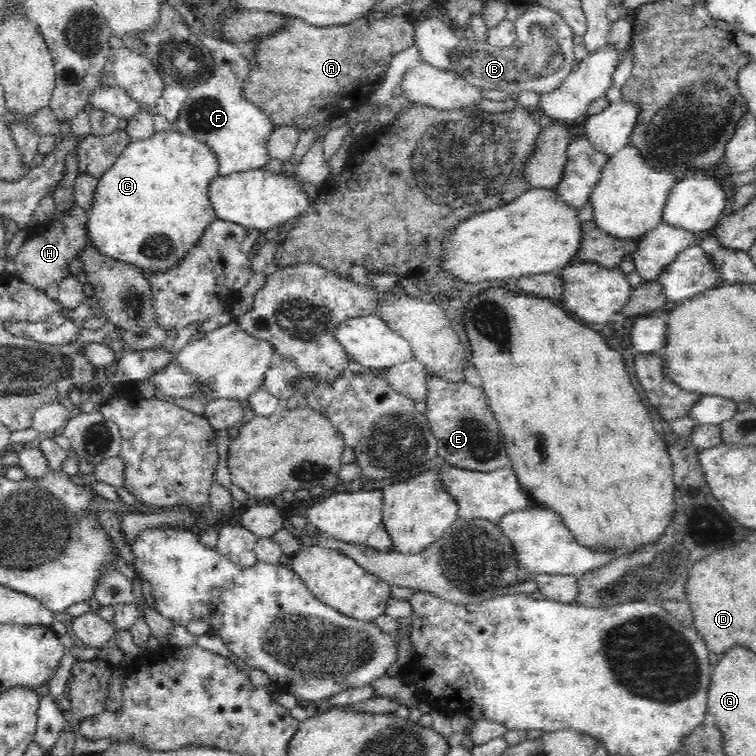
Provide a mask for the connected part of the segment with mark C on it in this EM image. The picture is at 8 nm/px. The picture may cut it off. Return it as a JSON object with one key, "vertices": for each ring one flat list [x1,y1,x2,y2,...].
{"vertices":[[172,128,164,132,158,132,154,137,148,138,148,140,132,142,131,146,125,151,125,154,120,156,117,164,99,179,95,197,98,199,98,204,96,204,94,210,90,210,87,213,89,216,89,239,92,239,92,243,98,245,106,255,116,257,120,261,136,264,138,268,141,268,147,274,168,271,170,268,179,266,180,262,186,259,186,256,200,245,200,242,202,242,204,236,207,236,211,227,217,221,221,220,218,211,216,211,216,207,214,207,214,203,212,203,212,197,210,197,210,186,212,186,212,182,218,176,221,176,220,166,221,163,218,154,213,152,213,149,208,144,196,138,181,134,178,130]]}

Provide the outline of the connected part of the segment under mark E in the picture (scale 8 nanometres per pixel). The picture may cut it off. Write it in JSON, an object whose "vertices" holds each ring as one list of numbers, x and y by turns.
{"vertices":[[431,376,428,378,428,385,430,385,430,398,426,400,425,415,437,438,437,454,444,462,478,472,512,467,512,459,504,442,504,433,488,404,488,397,483,387,473,386,467,382,451,384]]}

